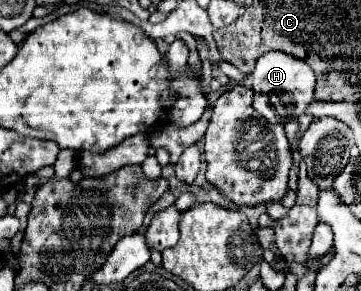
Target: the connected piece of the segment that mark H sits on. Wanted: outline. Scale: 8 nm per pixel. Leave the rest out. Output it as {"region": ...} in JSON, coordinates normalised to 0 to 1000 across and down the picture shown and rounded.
{"region":[[[740,179],[712,206],[712,227],[706,227],[706,247],[695,254],[690,289],[706,316],[701,371],[745,419],[795,426],[801,412],[828,405],[856,364],[856,351],[867,344],[873,254],[850,213],[817,192],[801,192],[784,179]]]}

